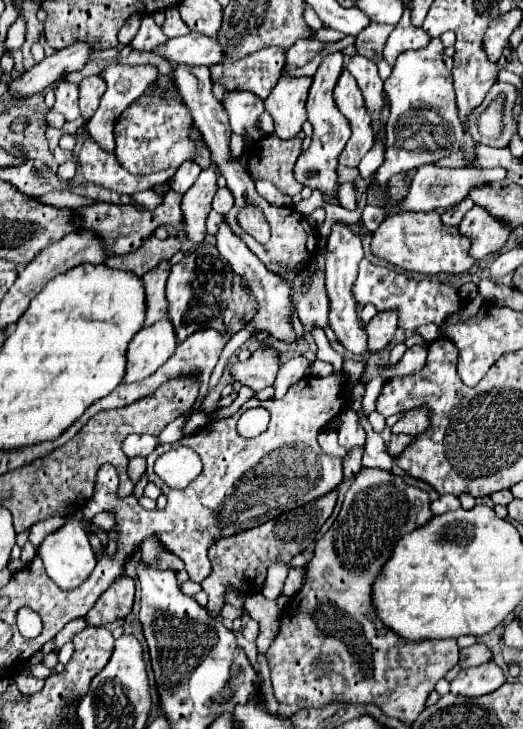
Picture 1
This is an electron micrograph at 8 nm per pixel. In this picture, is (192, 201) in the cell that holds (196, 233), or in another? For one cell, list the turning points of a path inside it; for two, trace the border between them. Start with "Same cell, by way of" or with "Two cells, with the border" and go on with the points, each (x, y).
Same cell, by way of (192, 217)

